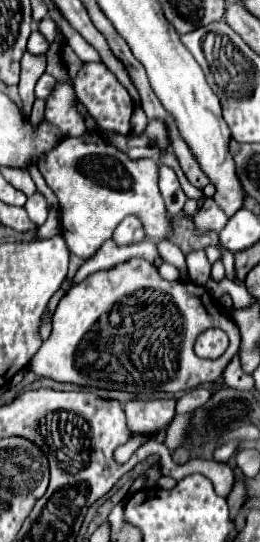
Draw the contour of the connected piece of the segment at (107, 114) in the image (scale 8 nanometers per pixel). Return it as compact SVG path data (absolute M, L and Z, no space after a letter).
M86 63L82 67L82 71L78 73L78 77L74 79L74 89L76 89L76 95L80 97L80 101L84 103L84 107L88 109L88 113L96 119L100 129L118 131L122 135L130 133L130 115L134 111L134 105L132 105L126 89L118 83L114 73L110 73L104 63Z

